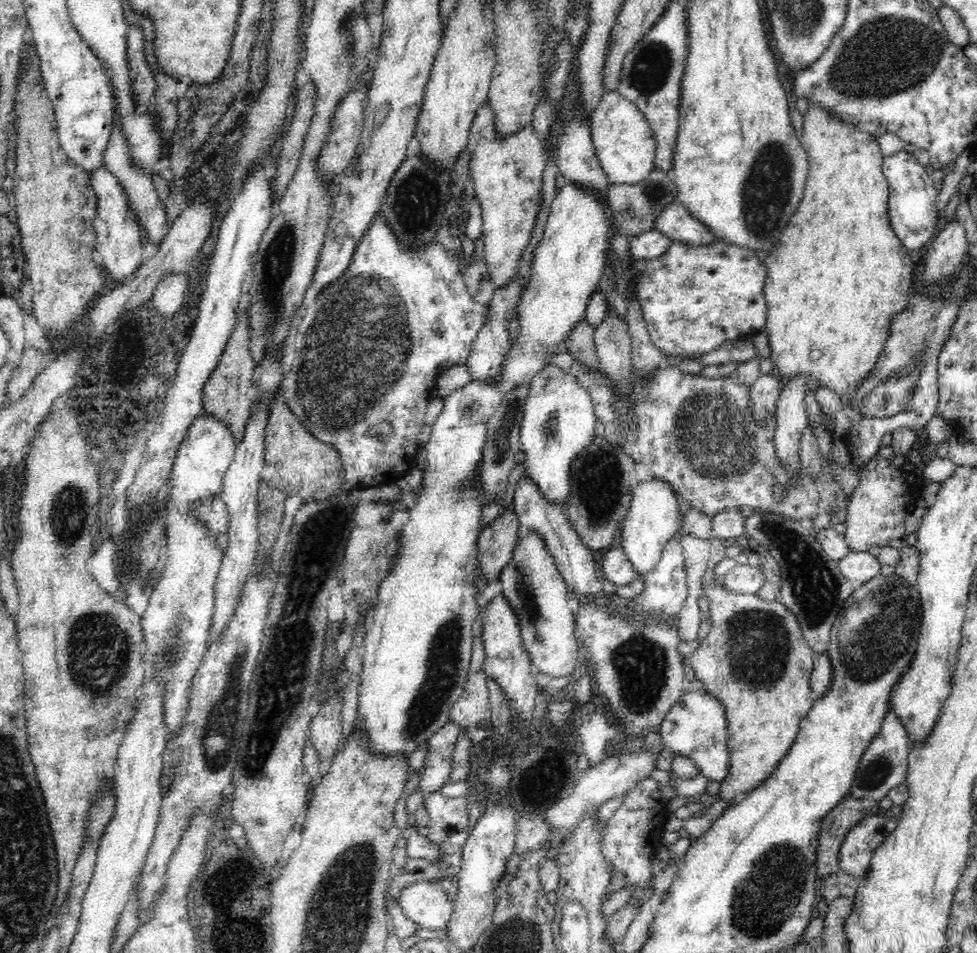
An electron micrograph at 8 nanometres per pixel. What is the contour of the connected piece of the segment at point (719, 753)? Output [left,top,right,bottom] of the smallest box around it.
[661,688,731,784]

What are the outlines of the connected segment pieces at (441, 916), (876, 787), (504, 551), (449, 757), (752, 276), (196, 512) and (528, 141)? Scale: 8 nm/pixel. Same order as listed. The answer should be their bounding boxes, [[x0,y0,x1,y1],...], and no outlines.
[[399,880,454,932],[850,712,912,802],[478,503,522,584],[418,721,461,793],[634,239,768,358],[191,496,229,534],[466,100,546,290]]

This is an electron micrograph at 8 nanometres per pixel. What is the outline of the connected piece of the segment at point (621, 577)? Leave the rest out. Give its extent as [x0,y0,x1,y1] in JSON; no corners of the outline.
[599,547,638,586]

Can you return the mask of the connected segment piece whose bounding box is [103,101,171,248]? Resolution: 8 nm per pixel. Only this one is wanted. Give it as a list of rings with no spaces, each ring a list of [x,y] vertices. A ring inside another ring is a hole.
[[[116,101],[113,102],[113,129],[106,148],[103,154],[103,164],[108,167],[108,170],[116,176],[124,187],[129,198],[129,204],[134,207],[137,221],[144,233],[144,243],[150,243],[159,248],[171,230],[171,224],[168,223],[168,217],[166,217],[165,203],[158,197],[158,192],[152,183],[152,175],[142,171],[130,157],[130,147],[126,144],[126,135],[122,133],[122,121],[120,121],[120,111],[118,111]]]

